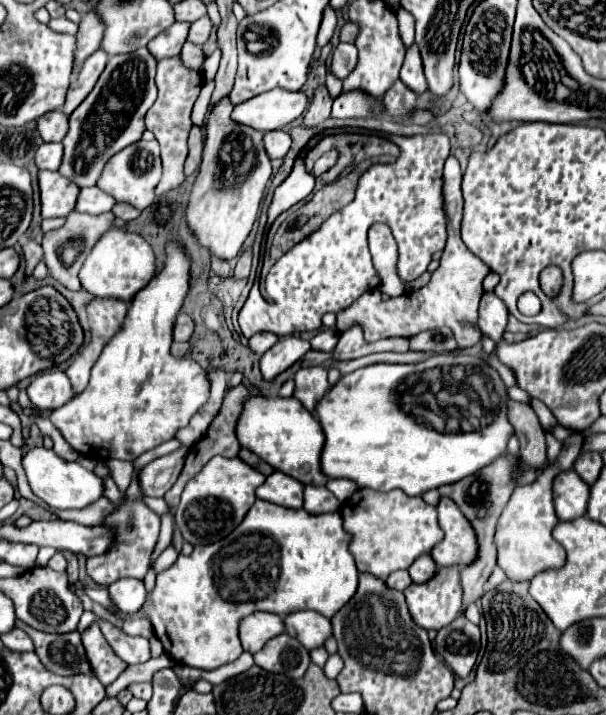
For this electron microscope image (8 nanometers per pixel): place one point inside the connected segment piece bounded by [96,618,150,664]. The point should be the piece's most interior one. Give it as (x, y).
(134, 649)

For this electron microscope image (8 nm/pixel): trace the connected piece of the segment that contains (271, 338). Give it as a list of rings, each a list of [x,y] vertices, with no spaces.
[[[258,332],[258,334],[254,334],[254,336],[248,340],[248,346],[250,346],[250,350],[252,350],[254,354],[262,356],[262,354],[264,354],[268,348],[272,348],[276,342],[278,342],[278,336],[276,336],[276,334],[272,334],[272,332]]]

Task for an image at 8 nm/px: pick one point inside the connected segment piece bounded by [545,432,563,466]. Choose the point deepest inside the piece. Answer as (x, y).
(554, 446)

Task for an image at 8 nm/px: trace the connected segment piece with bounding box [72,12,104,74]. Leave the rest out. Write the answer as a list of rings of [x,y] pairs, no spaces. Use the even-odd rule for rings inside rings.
[[[84,14],[80,24],[78,24],[78,32],[76,32],[76,52],[74,52],[74,72],[76,74],[80,70],[80,66],[84,64],[84,60],[96,52],[100,48],[100,40],[102,40],[102,24],[94,14]]]

